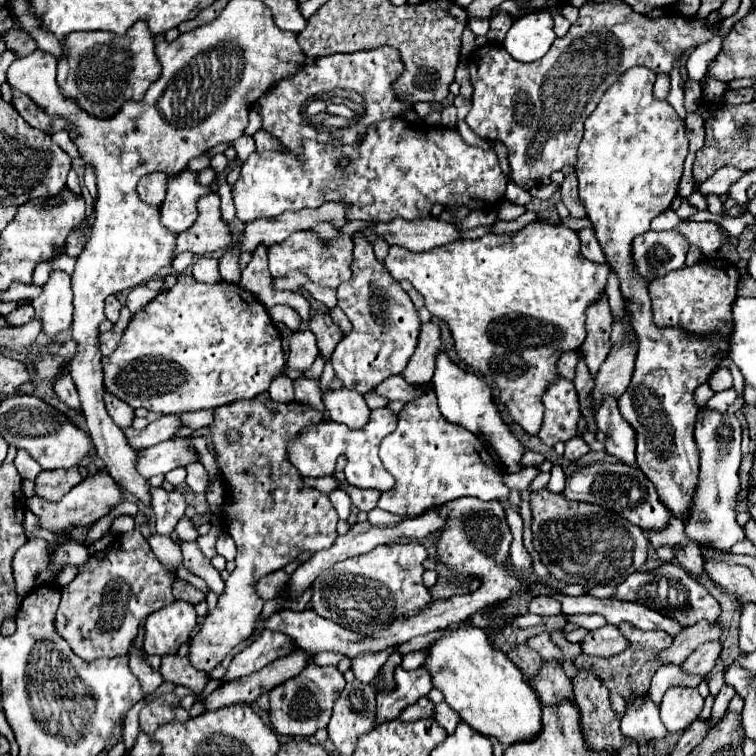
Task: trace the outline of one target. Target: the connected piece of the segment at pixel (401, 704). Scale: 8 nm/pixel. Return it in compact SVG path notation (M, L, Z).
M425 667L415 671L395 669L395 687L391 691L377 691L377 719L375 725L393 721L407 705L413 705L433 689L433 681Z

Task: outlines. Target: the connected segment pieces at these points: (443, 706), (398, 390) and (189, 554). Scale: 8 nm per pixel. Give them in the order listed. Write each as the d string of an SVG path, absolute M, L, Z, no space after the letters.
M445 701L443 703L439 703L437 705L437 715L435 715L435 721L441 725L441 727L445 727L447 731L449 731L449 735L455 731L455 727L457 727L457 723L461 721L459 719L459 715L457 715L457 711L453 711Z
M393 375L393 377L385 379L383 383L379 383L375 387L375 391L379 395L387 397L389 401L409 403L409 401L421 397L425 391L433 391L433 383L427 383L425 387L409 387L409 383L405 383L405 379L401 379L401 375Z
M187 541L187 543L181 543L181 549L183 549L183 555L185 555L185 569L193 575L199 575L201 579L207 581L207 585L211 587L211 591L215 591L217 595L223 593L223 587L225 587L225 581L221 579L219 571L211 565L211 561L201 553L197 541Z

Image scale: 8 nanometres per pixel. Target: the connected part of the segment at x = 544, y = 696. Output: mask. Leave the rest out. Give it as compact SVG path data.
M553 661L541 667L539 675L531 681L531 687L539 695L541 703L549 707L561 703L563 699L573 699L573 685L569 683L569 677L565 675L563 667Z

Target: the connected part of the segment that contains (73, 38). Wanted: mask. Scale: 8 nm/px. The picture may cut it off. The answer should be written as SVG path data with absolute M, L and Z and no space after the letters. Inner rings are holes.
M137 21L125 35L105 31L67 35L63 59L57 65L57 85L65 97L73 99L83 111L89 111L89 115L109 119L123 103L141 101L149 85L159 79L161 63L153 47L153 33L145 21Z

